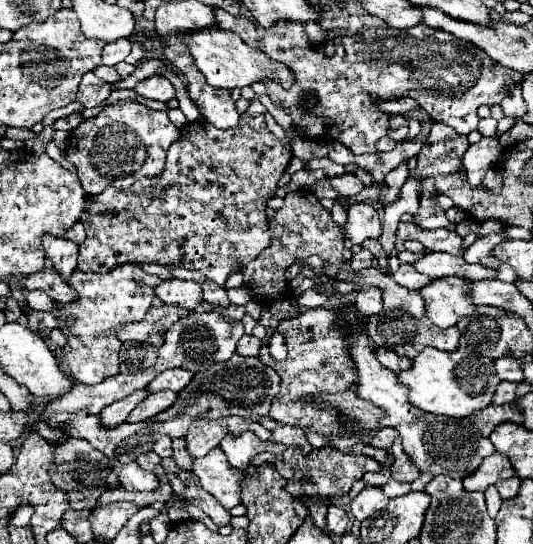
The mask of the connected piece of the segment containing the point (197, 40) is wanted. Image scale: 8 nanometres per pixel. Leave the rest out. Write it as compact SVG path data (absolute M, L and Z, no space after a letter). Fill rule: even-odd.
M202 29L194 33L178 33L178 39L188 41L188 51L194 57L194 63L206 77L206 81L214 87L222 89L236 89L236 87L248 87L256 81L276 81L284 89L288 89L294 83L294 73L274 59L270 59L264 51L248 47L236 33L224 31L224 29Z

